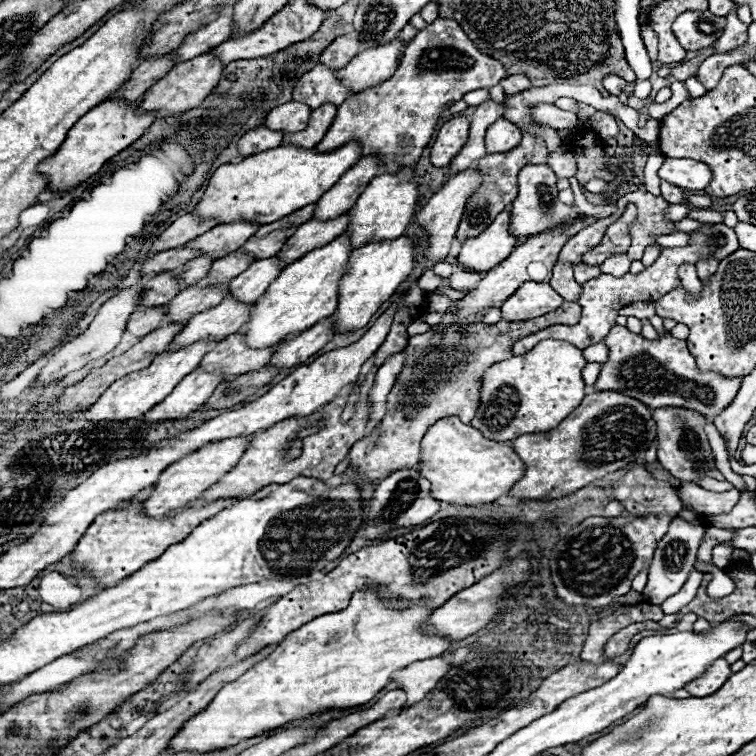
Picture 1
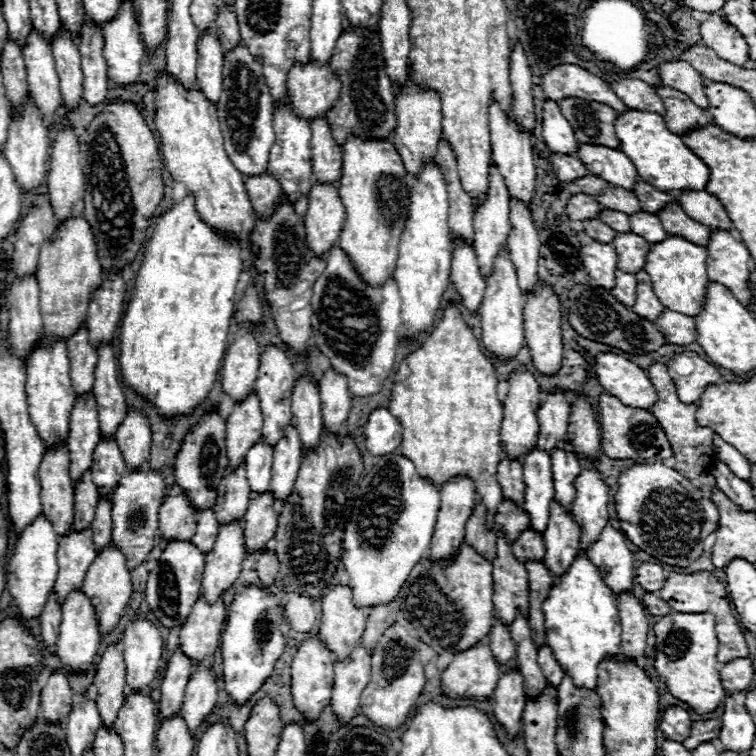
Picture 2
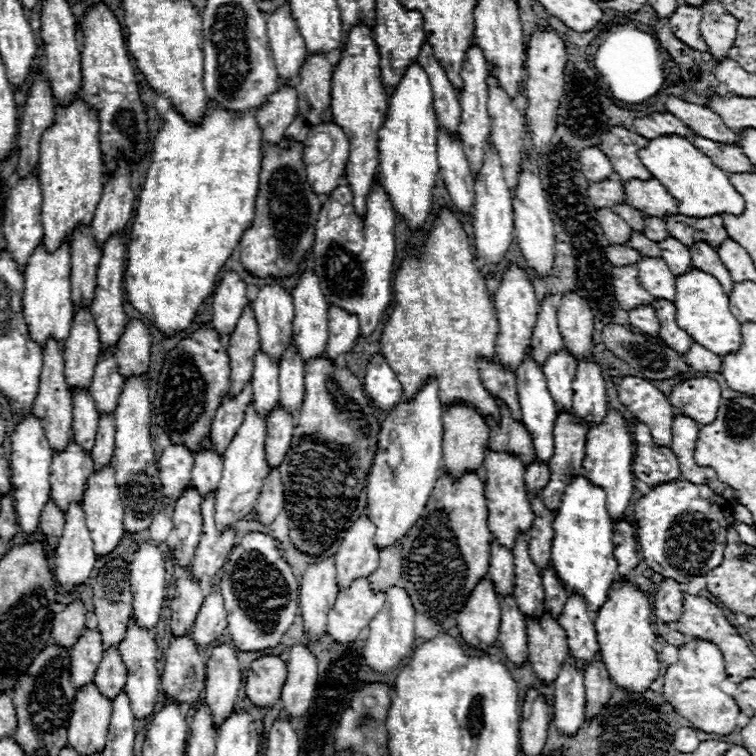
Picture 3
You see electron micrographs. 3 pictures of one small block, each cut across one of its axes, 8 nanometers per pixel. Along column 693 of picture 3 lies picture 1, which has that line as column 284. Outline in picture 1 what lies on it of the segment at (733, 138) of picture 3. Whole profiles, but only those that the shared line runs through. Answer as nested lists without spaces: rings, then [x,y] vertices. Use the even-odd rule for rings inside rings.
[[[290,100],[286,104],[280,104],[272,108],[266,116],[266,126],[272,130],[284,130],[284,132],[300,132],[308,126],[312,108],[308,108],[302,102]]]

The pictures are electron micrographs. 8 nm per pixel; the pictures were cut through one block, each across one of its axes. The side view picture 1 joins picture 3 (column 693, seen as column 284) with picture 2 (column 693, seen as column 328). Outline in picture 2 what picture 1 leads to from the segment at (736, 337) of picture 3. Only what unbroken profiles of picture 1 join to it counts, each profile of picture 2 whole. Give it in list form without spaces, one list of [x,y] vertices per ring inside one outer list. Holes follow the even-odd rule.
[[[668,234],[662,242],[652,244],[646,256],[644,270],[650,274],[652,288],[660,302],[674,312],[684,312],[686,316],[696,316],[706,300],[706,248],[688,242],[682,236]]]

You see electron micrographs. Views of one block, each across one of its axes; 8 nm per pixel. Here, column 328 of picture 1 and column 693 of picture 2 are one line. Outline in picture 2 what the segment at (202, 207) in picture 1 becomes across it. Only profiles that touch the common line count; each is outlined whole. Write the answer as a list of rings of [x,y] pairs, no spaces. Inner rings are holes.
[[[626,110],[618,114],[616,118],[616,136],[620,140],[620,152],[624,152],[632,164],[636,166],[636,172],[640,180],[652,184],[654,188],[660,188],[664,192],[676,192],[676,190],[704,190],[710,170],[698,158],[682,140],[680,136],[672,134],[666,126],[660,114],[648,112],[648,110]]]

